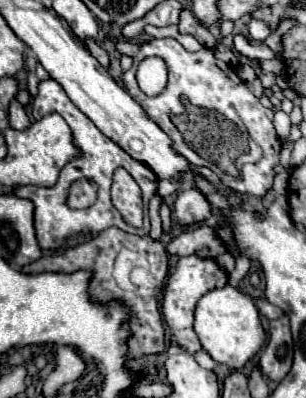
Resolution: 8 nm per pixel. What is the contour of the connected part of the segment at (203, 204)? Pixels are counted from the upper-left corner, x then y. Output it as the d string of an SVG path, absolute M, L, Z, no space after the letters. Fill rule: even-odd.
M186 188L186 190L178 192L178 198L174 202L174 216L176 216L178 224L190 226L190 224L210 218L212 208L210 208L208 200L198 190Z

